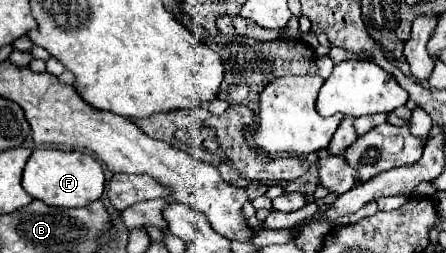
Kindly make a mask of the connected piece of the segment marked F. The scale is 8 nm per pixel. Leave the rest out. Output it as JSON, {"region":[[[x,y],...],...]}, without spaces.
{"region":[[[37,148],[33,150],[23,170],[23,188],[29,196],[49,206],[57,206],[57,208],[89,206],[91,202],[101,198],[105,188],[105,174],[103,174],[103,166],[87,152]]]}

